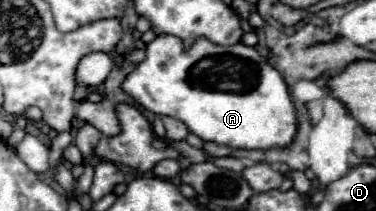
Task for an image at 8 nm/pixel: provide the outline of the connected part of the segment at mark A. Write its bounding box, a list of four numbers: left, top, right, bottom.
[122,34,296,148]

